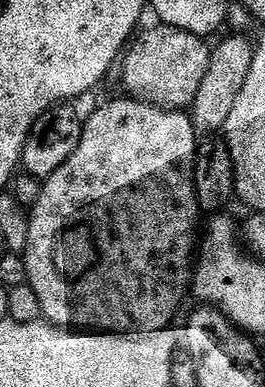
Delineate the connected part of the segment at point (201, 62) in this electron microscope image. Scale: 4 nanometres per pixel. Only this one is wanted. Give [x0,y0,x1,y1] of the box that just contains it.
[120,23,212,111]

